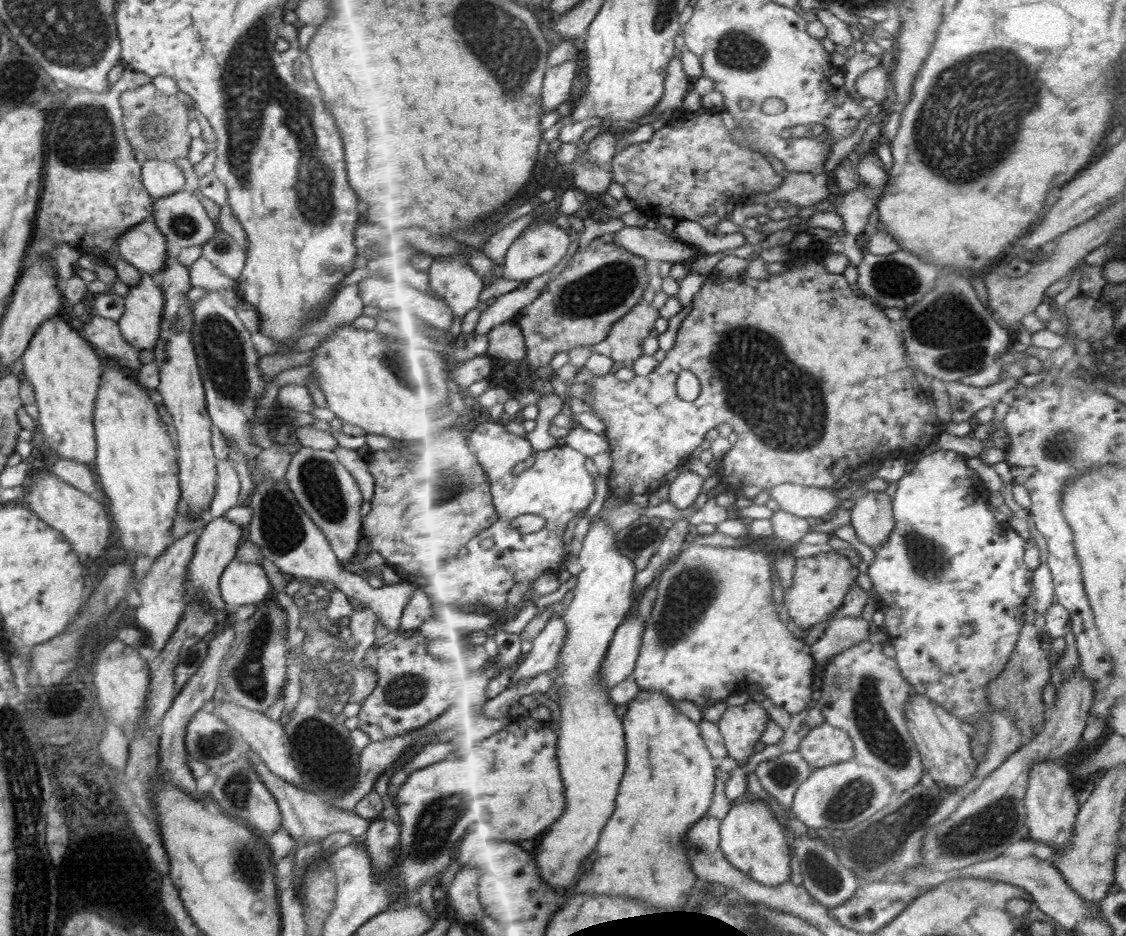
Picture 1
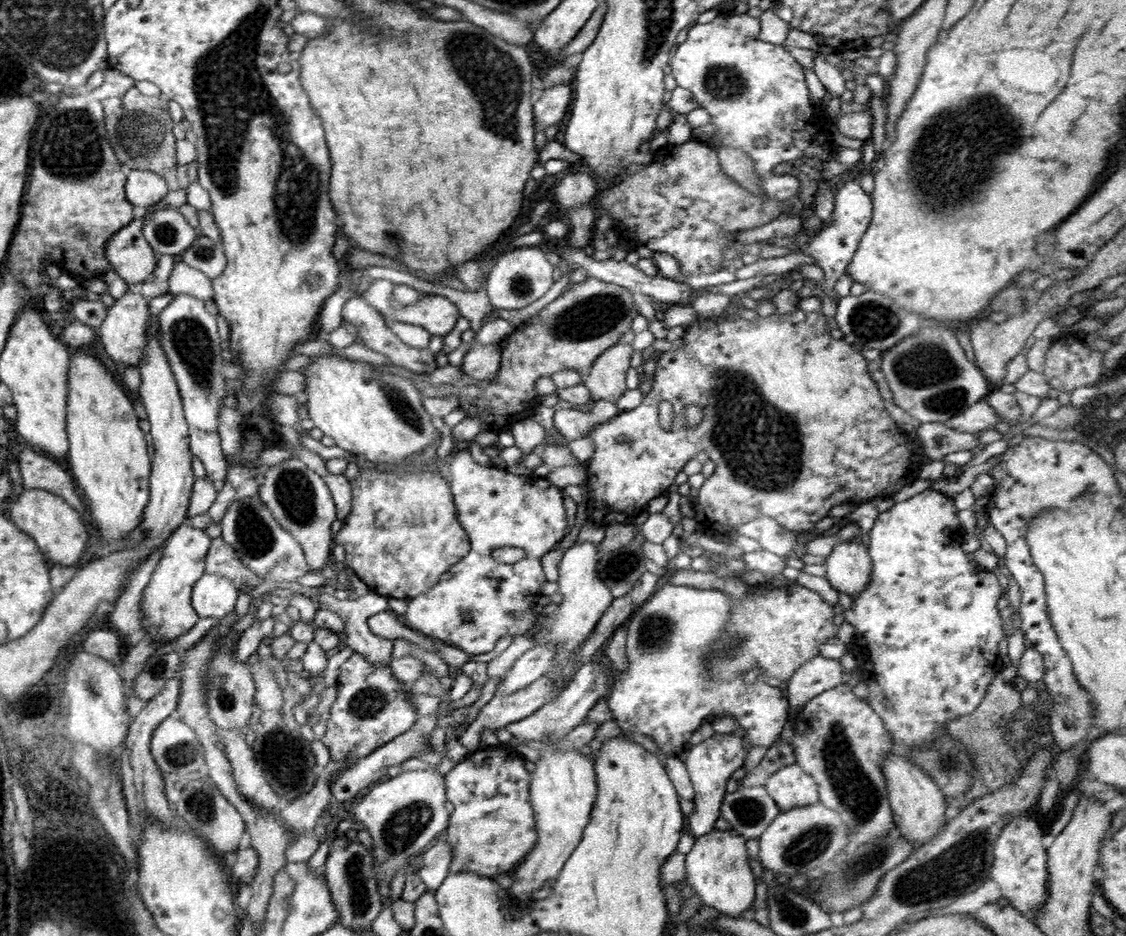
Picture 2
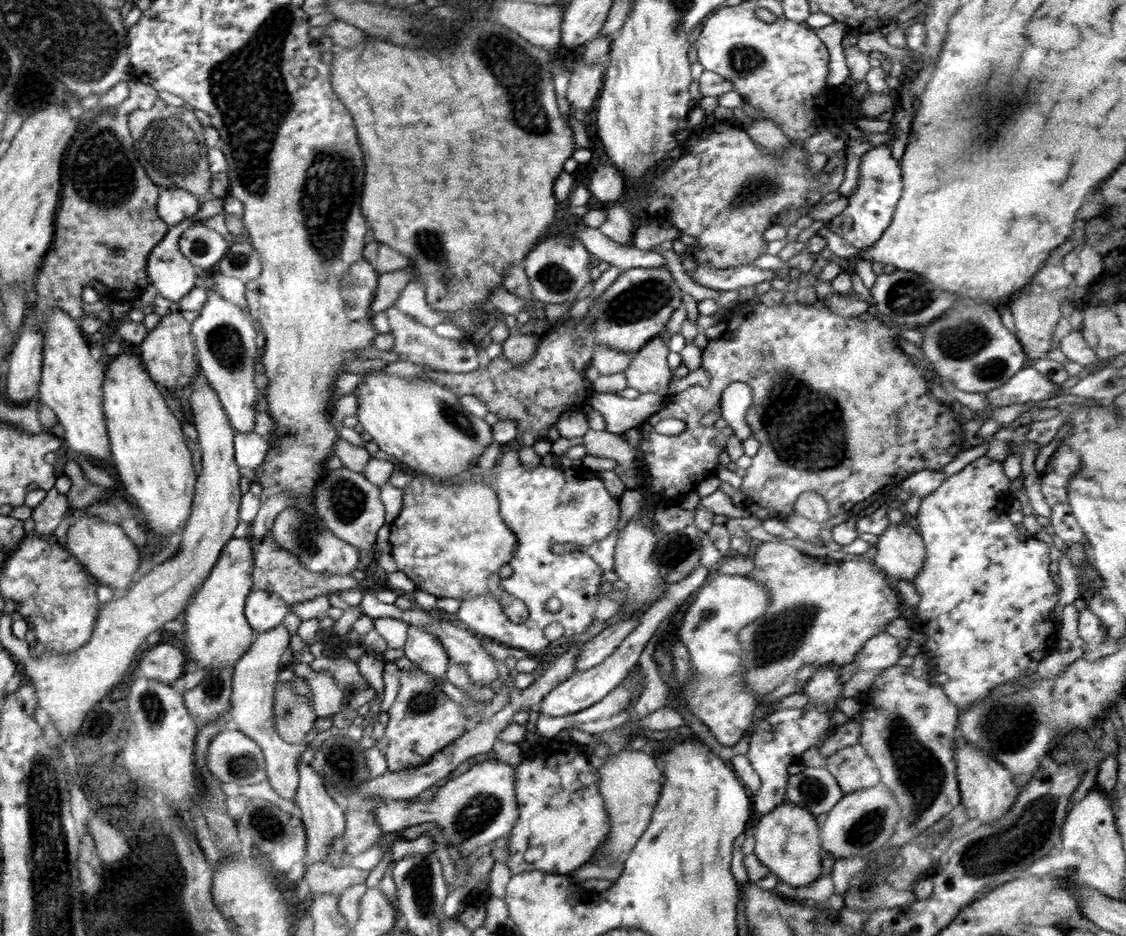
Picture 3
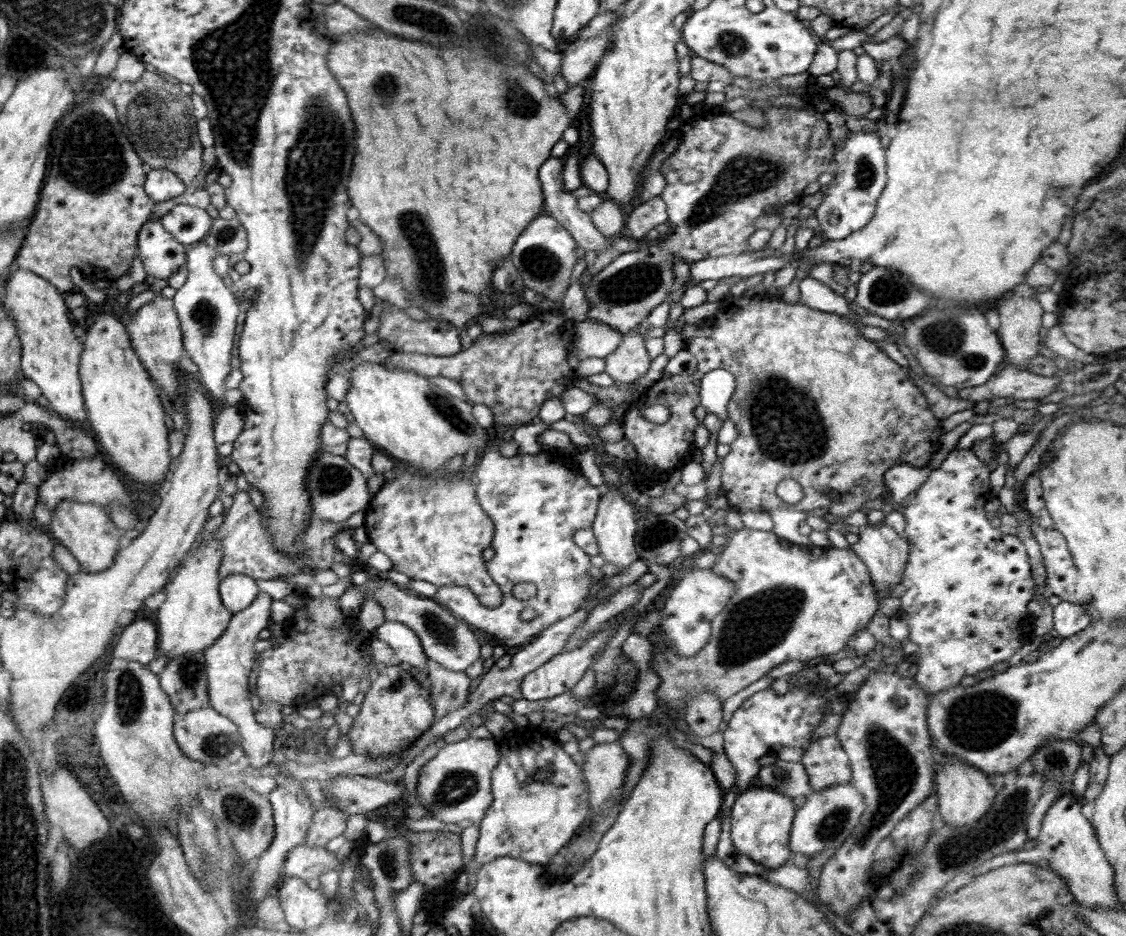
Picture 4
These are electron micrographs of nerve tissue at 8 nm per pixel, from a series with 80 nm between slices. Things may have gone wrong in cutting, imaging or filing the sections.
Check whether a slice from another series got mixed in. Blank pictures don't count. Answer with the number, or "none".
none

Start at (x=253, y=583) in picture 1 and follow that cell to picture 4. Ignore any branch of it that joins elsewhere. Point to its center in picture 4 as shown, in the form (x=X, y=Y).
(x=237, y=591)

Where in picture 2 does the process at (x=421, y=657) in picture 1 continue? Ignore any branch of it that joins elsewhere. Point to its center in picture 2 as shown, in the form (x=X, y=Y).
(x=372, y=709)

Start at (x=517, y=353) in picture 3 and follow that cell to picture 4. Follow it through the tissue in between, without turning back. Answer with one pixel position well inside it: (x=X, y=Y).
(x=450, y=140)

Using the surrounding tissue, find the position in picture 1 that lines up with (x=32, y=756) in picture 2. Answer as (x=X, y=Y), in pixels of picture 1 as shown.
(x=67, y=754)

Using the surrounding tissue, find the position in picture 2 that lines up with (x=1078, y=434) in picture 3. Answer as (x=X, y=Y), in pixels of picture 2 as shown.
(x=1033, y=469)

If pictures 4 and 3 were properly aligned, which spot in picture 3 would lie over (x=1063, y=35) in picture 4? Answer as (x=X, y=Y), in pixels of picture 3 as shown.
(x=1074, y=39)

